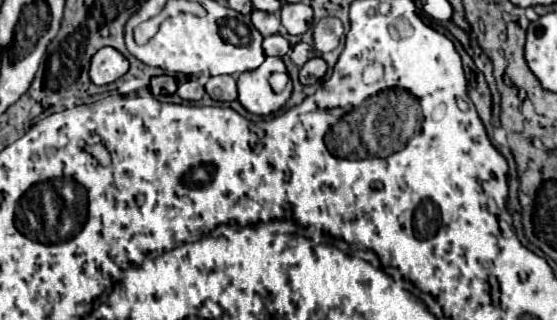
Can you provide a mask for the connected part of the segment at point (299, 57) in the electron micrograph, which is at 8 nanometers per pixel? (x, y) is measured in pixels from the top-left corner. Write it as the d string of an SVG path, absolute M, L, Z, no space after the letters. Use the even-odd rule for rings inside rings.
M298 42L298 44L290 50L290 60L300 68L300 66L304 66L304 62L310 58L310 50L312 50L312 46L308 46L308 44L304 44L304 42Z

